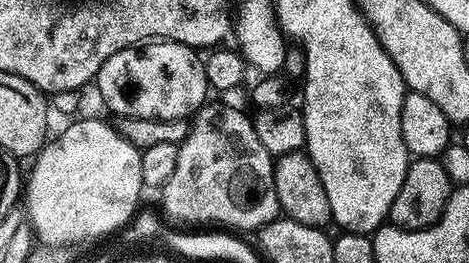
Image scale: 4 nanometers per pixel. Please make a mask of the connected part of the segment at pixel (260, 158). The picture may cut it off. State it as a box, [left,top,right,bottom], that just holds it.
[160,108,282,234]

